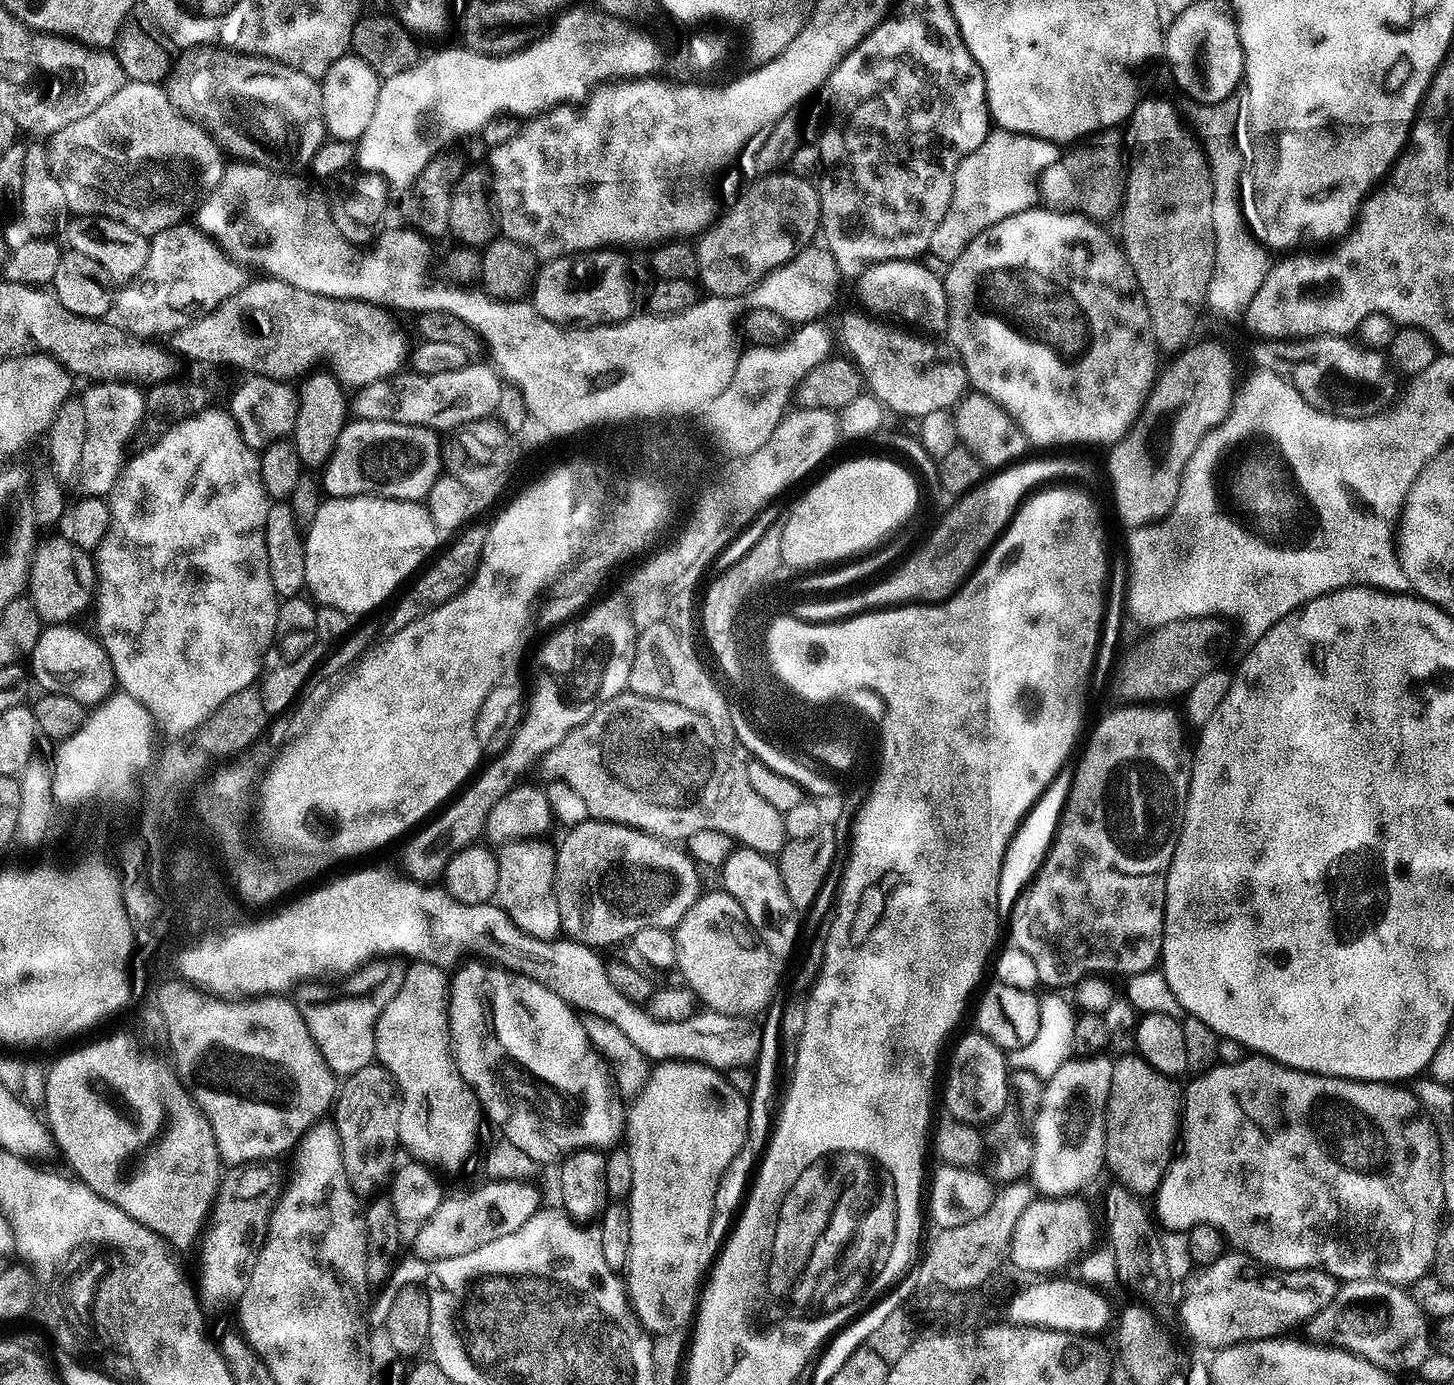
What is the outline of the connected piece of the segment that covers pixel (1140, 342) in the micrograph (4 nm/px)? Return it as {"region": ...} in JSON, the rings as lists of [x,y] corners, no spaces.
{"region":[[[1048,206],[1027,208],[1025,212],[1002,218],[1002,222],[982,230],[982,234],[975,236],[966,246],[966,250],[962,250],[960,257],[947,265],[948,273],[943,273],[942,276],[948,299],[946,339],[965,368],[968,384],[983,396],[989,396],[991,400],[998,402],[998,406],[1002,406],[1002,410],[1011,416],[1013,422],[1022,430],[1033,449],[1068,450],[1072,448],[1071,444],[1117,444],[1136,423],[1144,409],[1148,393],[1158,380],[1158,349],[1144,295],[1140,293],[1136,275],[1124,255],[1123,247],[1117,241],[1115,244],[1111,234],[1100,228],[1103,227],[1097,221],[1089,220],[1079,212],[1053,210]]]}

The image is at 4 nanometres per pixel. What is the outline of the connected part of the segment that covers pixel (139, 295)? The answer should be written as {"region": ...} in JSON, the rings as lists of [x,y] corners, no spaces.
{"region":[[[178,223],[151,237],[142,275],[115,293],[115,319],[125,332],[137,338],[167,337],[235,296],[246,283],[243,274],[241,265],[231,260],[195,223]]]}

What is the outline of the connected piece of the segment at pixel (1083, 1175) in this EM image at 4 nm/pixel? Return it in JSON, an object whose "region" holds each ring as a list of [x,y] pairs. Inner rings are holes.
{"region":[[[1108,1054],[1069,1058],[1044,1081],[1040,1105],[1030,1120],[1030,1183],[1044,1198],[1075,1196],[1099,1174],[1104,1162],[1104,1115],[1110,1098],[1113,1057]]]}

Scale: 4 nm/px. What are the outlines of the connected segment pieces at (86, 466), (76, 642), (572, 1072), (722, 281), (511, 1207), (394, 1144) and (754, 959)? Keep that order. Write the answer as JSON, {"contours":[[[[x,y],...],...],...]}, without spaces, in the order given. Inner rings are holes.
{"contours":[[[[96,382],[82,393],[86,410],[86,432],[82,452],[74,473],[81,497],[107,497],[112,483],[126,463],[124,448],[132,434],[139,429],[144,416],[145,393],[133,384]]],[[[53,624],[41,631],[30,657],[31,679],[33,676],[45,693],[68,695],[85,706],[102,704],[113,695],[117,687],[112,663],[95,635],[87,636],[86,633],[72,627],[76,626]]],[[[529,976],[523,980],[508,980],[504,988],[500,988],[500,1004],[496,1004],[496,1028],[500,1028],[500,1040],[508,1044],[508,1052],[516,1052],[532,1072],[540,1072],[544,1080],[552,1080],[556,1088],[564,1088],[564,1092],[572,1092],[576,1100],[580,1100],[580,1108],[584,1108],[584,1120],[592,1120],[592,1140],[596,1140],[596,1150],[611,1150],[621,1143],[626,1132],[626,1112],[614,1091],[614,1080],[610,1075],[609,1065],[603,1056],[592,1047],[584,1029],[583,1019],[558,994],[554,994],[546,986],[534,982]]],[[[780,172],[777,174],[777,176],[764,176],[761,178],[761,180],[754,181],[753,184],[750,185],[749,188],[746,189],[745,192],[742,193],[741,196],[737,198],[736,205],[733,206],[732,210],[725,217],[723,215],[715,224],[712,225],[711,228],[708,229],[707,232],[703,233],[703,235],[699,237],[698,243],[695,245],[695,250],[696,250],[696,253],[698,254],[698,266],[700,267],[700,275],[698,277],[699,283],[702,285],[702,288],[703,288],[702,283],[704,283],[704,288],[706,290],[705,293],[708,293],[714,296],[744,296],[745,294],[751,293],[752,289],[755,288],[756,285],[759,284],[760,281],[763,280],[765,276],[768,276],[769,274],[771,274],[772,271],[775,270],[775,268],[781,268],[783,264],[785,264],[786,262],[790,262],[792,259],[794,259],[795,256],[798,255],[798,253],[803,248],[809,247],[809,245],[811,245],[813,241],[815,241],[815,240],[812,240],[815,238],[815,236],[817,239],[819,232],[820,232],[820,194],[819,194],[817,185],[813,183],[813,181],[811,184],[810,181],[803,180],[803,178],[800,176],[791,176],[791,174],[788,172]]],[[[526,1180],[483,1183],[457,1196],[445,1195],[428,1220],[415,1229],[412,1248],[419,1259],[433,1262],[470,1254],[470,1250],[478,1250],[478,1246],[486,1246],[486,1242],[494,1242],[494,1238],[502,1238],[502,1234],[512,1234],[542,1207],[535,1183]]],[[[379,1062],[362,1066],[362,1070],[350,1074],[339,1085],[334,1101],[335,1112],[334,1123],[348,1185],[357,1197],[371,1197],[376,1194],[371,1192],[378,1191],[380,1187],[381,1191],[389,1183],[397,1163],[400,1098],[392,1075]]],[[[705,891],[686,910],[674,935],[676,968],[684,975],[683,983],[699,1003],[700,1000],[704,1003],[705,1009],[752,1018],[771,1002],[776,992],[777,965],[748,925],[742,906],[730,893]]]]}

